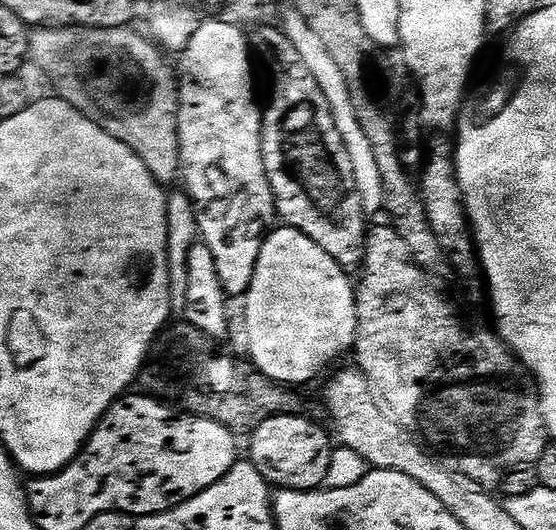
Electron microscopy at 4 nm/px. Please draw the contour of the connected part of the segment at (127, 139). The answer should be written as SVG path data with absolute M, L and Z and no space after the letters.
M130 26L125 27L110 27L109 29L97 29L96 27L40 27L38 29L32 30L30 32L31 37L31 50L34 52L34 54L37 56L39 54L39 63L41 66L44 67L45 70L47 70L47 75L49 78L52 79L53 82L55 82L55 91L54 94L58 96L58 98L61 98L70 105L70 107L76 107L78 111L82 113L82 115L91 117L94 116L94 118L97 120L100 127L103 128L103 130L109 132L113 136L114 139L117 141L121 141L124 145L128 147L128 149L135 154L137 157L141 157L141 161L146 165L146 167L149 169L149 173L152 175L153 178L157 182L159 182L161 185L168 185L167 183L171 183L176 178L177 180L180 178L181 175L181 168L183 166L183 158L181 157L181 145L179 144L179 97L181 94L181 83L180 80L177 78L177 71L175 68L175 71L173 68L170 67L169 64L167 64L168 56L164 54L162 50L146 34L138 35L137 32L131 31L132 28Z

